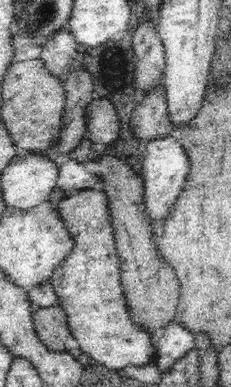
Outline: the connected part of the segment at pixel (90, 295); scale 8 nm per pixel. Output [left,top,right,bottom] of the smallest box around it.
[50,190,157,369]

